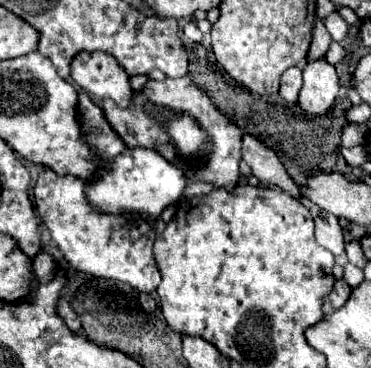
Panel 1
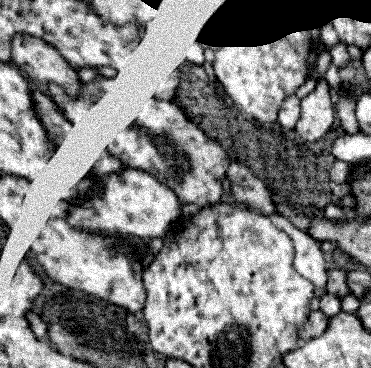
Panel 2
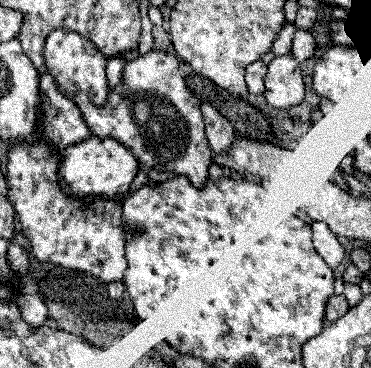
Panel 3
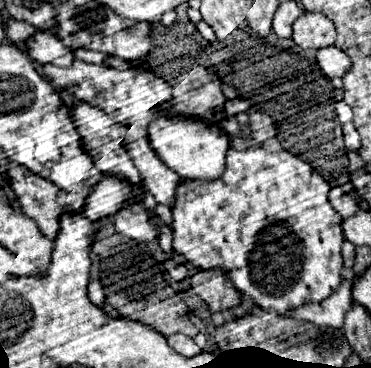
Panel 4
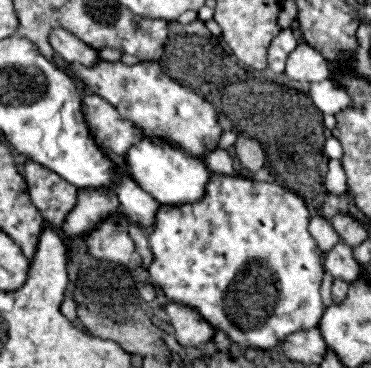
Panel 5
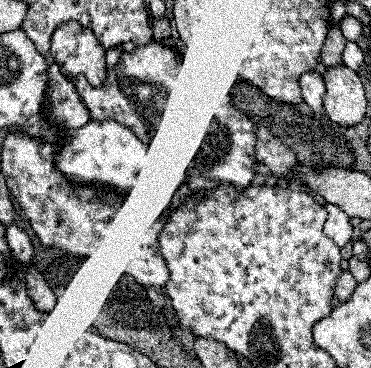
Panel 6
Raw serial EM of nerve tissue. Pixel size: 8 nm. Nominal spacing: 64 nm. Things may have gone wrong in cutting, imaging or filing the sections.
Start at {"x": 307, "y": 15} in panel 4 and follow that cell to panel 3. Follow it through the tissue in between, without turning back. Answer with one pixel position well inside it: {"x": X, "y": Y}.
{"x": 284, "y": 82}

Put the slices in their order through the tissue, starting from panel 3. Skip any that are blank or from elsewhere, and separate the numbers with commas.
3, 6, 1, 2, 5, 4

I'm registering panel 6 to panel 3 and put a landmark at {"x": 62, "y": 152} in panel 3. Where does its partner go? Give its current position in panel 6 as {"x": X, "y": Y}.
{"x": 57, "y": 132}

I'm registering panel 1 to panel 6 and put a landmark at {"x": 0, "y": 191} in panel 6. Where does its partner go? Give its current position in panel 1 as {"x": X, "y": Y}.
{"x": 28, "y": 217}

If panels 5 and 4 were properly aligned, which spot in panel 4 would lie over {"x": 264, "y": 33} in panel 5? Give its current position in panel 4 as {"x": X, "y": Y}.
{"x": 271, "y": 3}

